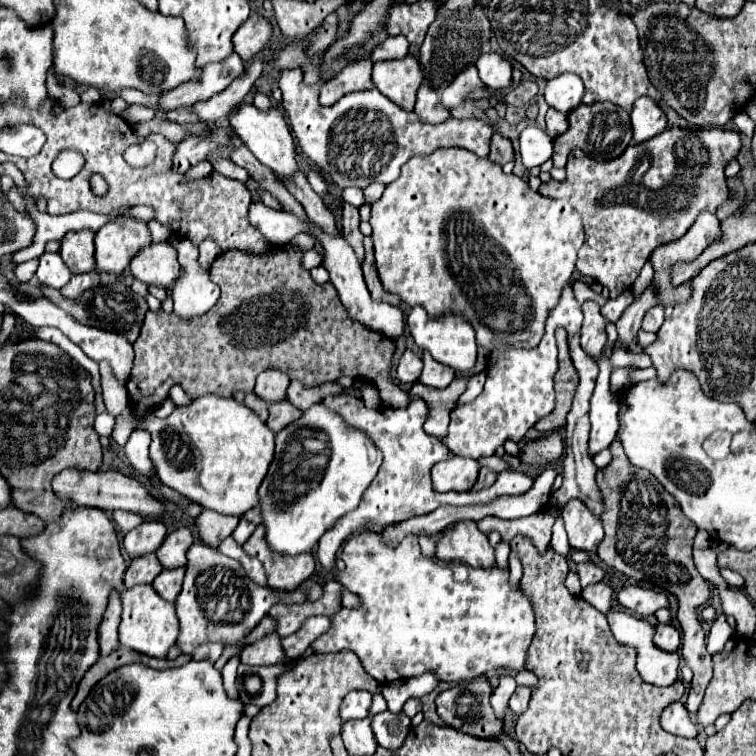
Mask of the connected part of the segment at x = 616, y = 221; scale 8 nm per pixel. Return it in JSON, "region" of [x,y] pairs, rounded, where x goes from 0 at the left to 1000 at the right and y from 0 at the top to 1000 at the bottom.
{"region":[[[882,169],[848,190],[832,190],[821,209],[790,214],[758,198],[747,241],[716,243],[713,257],[747,262],[769,283],[774,323],[763,357],[806,381],[808,394],[832,384],[858,336],[880,320],[901,315],[927,280],[948,280],[964,262],[959,220],[978,204],[978,175],[962,169]]]}

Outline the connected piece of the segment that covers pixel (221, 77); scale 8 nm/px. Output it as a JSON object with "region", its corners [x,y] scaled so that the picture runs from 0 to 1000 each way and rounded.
{"region":[[[308,69],[300,79],[269,87],[266,103],[261,108],[245,108],[245,114],[229,116],[216,124],[210,143],[229,146],[237,140],[253,140],[261,132],[276,132],[282,124],[295,122],[321,93],[324,85],[319,74]]]}

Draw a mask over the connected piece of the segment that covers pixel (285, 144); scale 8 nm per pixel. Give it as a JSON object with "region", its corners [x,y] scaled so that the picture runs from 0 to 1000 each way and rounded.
{"region":[[[319,138],[319,143],[311,151],[306,151],[303,159],[306,159],[308,175],[327,190],[327,196],[337,204],[337,209],[345,217],[356,220],[364,228],[364,233],[388,235],[388,230],[393,230],[398,225],[393,217],[393,193],[382,175],[374,148],[369,148],[364,143],[358,143],[356,148],[345,148],[335,138]]]}

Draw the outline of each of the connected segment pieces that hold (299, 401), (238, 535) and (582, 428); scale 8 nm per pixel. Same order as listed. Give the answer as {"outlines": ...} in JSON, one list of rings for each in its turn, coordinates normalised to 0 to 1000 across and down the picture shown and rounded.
{"outlines":[[[[388,503],[382,516],[380,516],[380,529],[396,540],[396,542],[409,542],[409,537],[417,537],[417,534],[425,534],[430,524],[440,524],[440,521],[454,521],[456,516],[443,508],[443,505],[433,505],[433,508],[425,508],[425,511],[417,511],[417,513],[403,513],[398,505]]],[[[316,688],[316,696],[311,698],[311,704],[308,704],[308,712],[311,712],[311,717],[313,720],[321,720],[332,706],[335,706],[335,701],[337,701],[337,693],[332,693],[332,690],[327,690],[327,688]]],[[[766,442],[753,447],[753,463],[755,463],[758,484],[766,492],[766,511],[763,511],[763,519],[761,519],[761,526],[758,526],[758,537],[750,548],[750,561],[747,561],[747,606],[745,606],[745,632],[747,635],[745,635],[742,646],[731,651],[731,659],[737,659],[739,669],[747,669],[755,659],[763,656],[787,680],[787,685],[795,688],[798,664],[795,664],[795,648],[790,648],[790,635],[787,635],[790,616],[784,614],[784,608],[776,598],[776,587],[779,587],[779,532],[782,532],[782,524],[784,524],[784,513],[787,513],[787,505],[790,505],[792,487],[790,487],[790,476],[769,463]]]]}

